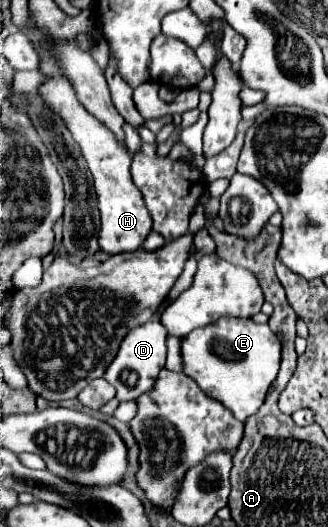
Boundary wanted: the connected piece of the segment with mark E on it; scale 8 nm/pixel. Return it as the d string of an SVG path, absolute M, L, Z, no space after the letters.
M221 317L219 321L193 329L181 339L183 373L189 375L205 395L221 401L239 421L253 415L275 381L281 361L281 341L269 329L253 319Z

